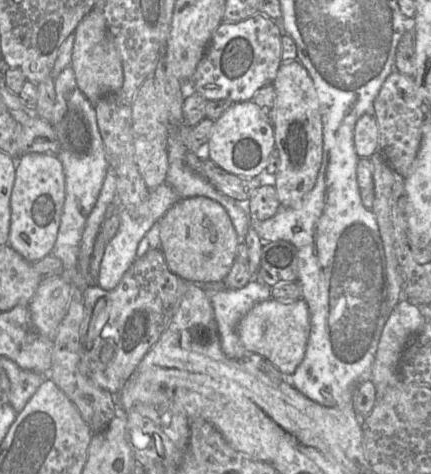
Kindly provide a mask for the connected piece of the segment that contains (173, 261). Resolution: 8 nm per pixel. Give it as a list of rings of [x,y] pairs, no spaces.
[[[204,196],[180,198],[159,220],[160,249],[168,269],[188,283],[222,282],[236,259],[240,241],[225,208]]]

